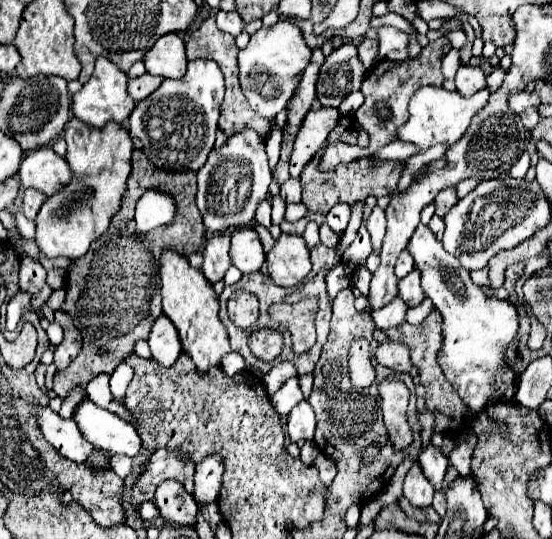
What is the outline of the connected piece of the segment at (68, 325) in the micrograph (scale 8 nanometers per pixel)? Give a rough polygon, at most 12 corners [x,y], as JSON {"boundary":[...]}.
{"boundary":[[61,310],[55,322],[63,342],[55,346],[55,366],[61,372],[79,354],[81,334]]}

